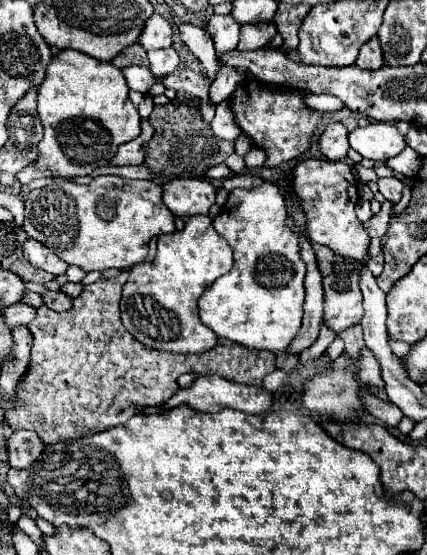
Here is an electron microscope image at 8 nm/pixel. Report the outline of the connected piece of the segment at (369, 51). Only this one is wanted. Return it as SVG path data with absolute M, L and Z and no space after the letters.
M371 38L359 52L359 58L355 62L359 68L367 68L367 70L375 70L379 66L383 66L383 52L381 52L381 46L379 46L379 38Z

